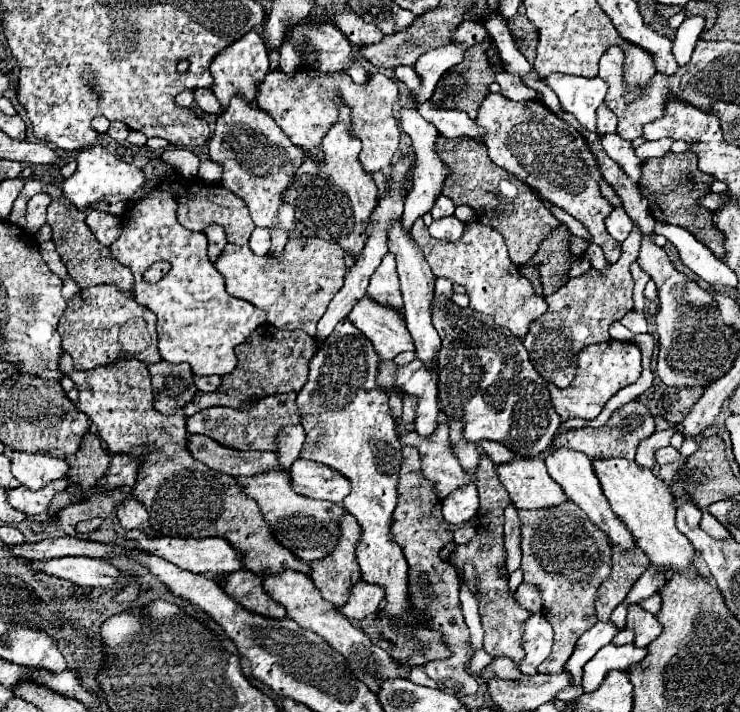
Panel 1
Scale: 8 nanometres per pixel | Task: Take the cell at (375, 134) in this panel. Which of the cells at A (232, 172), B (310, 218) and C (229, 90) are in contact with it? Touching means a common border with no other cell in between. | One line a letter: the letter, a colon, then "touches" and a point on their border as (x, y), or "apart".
A: touches (281, 128)
B: touches (348, 133)
C: touches (259, 86)

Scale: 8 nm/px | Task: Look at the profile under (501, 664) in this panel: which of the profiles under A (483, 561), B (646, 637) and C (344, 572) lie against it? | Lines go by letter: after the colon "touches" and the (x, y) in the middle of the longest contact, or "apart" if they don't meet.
A: touches (506, 658)
B: apart
C: apart

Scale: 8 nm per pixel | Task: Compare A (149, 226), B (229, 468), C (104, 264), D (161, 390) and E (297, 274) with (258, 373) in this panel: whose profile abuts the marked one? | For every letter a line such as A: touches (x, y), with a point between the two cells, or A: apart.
A: touches (237, 345)
B: apart
C: apart
D: touches (188, 400)
E: touches (291, 329)

